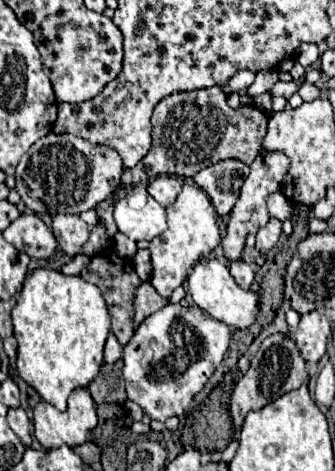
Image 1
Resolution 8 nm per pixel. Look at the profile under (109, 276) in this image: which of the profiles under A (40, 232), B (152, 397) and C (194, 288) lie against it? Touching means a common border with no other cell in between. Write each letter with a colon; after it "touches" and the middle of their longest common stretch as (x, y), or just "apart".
A: apart
B: touches (131, 337)
C: apart

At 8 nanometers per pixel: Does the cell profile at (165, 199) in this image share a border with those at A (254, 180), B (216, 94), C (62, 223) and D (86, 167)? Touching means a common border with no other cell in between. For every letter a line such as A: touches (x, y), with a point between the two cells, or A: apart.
A: apart
B: touches (161, 175)
C: apart
D: apart

